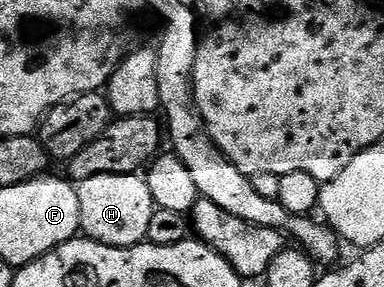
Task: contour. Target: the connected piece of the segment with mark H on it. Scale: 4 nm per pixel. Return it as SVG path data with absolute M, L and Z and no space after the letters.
M107 174L106 176L90 176L90 180L82 180L76 186L78 192L78 208L80 209L80 228L85 238L93 238L107 246L139 246L145 241L150 228L150 216L158 209L150 196L147 177L140 174Z

